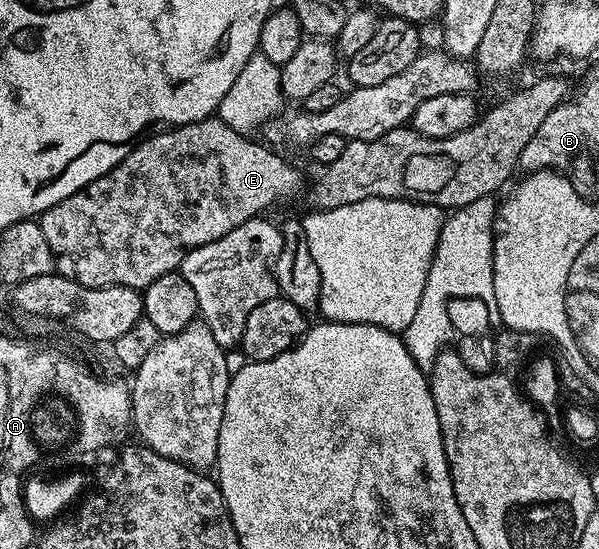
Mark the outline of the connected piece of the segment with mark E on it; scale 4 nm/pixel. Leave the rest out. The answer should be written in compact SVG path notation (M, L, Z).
M212 115L207 117L204 121L194 121L188 125L179 125L175 129L167 129L163 133L152 133L149 137L144 137L142 141L136 144L133 151L129 151L129 155L125 155L125 159L121 159L121 163L117 163L117 167L113 167L105 175L101 175L97 179L93 179L93 183L89 183L85 187L81 187L81 191L77 191L73 195L69 195L65 199L61 199L61 203L53 203L53 207L49 207L44 213L39 214L37 220L41 227L41 235L45 235L45 243L49 243L49 251L53 251L55 256L54 272L61 274L63 277L73 279L77 283L81 283L85 287L113 287L114 285L120 285L121 287L129 287L130 289L144 290L149 287L149 283L153 283L153 279L161 279L161 275L166 273L173 273L178 270L178 267L182 261L187 258L189 253L192 253L197 247L205 247L205 243L213 243L217 239L221 239L221 235L229 235L229 231L233 231L233 227L241 227L241 223L245 223L249 219L260 216L270 205L275 205L278 201L291 201L294 197L304 196L305 193L305 173L298 169L295 165L290 165L285 158L279 153L274 153L271 149L266 149L263 145L258 145L255 141L250 141L250 136L233 131L233 127L229 127L229 123L219 120L218 116Z

